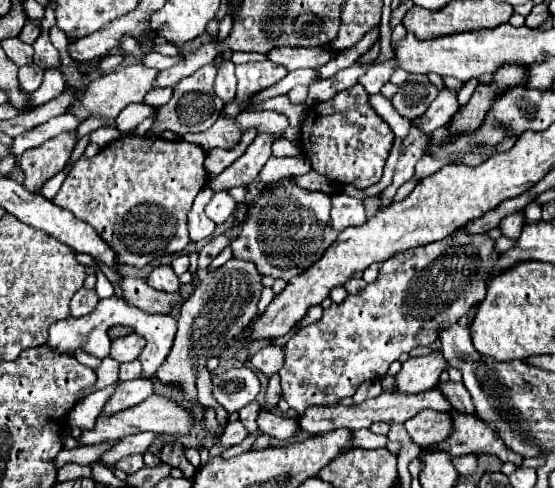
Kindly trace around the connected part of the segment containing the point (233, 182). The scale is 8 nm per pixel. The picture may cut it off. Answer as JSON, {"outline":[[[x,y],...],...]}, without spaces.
{"outline":[[[258,133],[256,139],[248,145],[248,149],[244,151],[242,157],[238,157],[228,169],[224,169],[218,177],[214,177],[210,181],[210,187],[214,191],[218,191],[220,187],[248,187],[260,173],[260,169],[266,165],[266,161],[270,159],[270,145],[272,145],[272,135],[268,133]]]}

